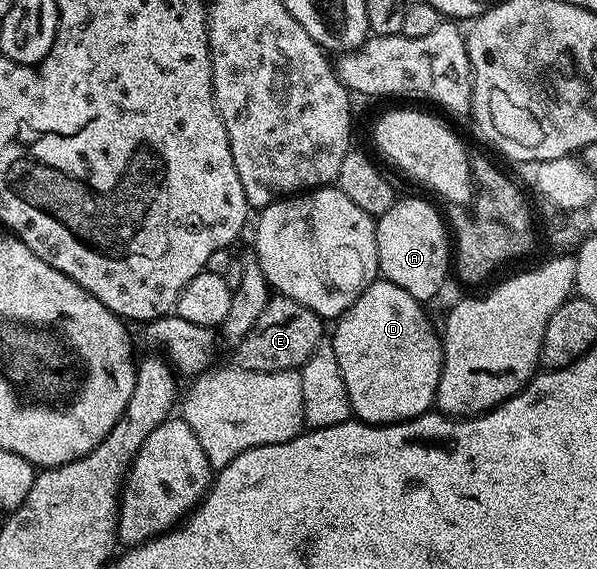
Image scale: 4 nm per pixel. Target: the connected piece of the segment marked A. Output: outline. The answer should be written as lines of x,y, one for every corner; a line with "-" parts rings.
399,197
393,202
391,206
386,209
384,213
377,219
376,222
376,248
378,249
378,269
380,271
381,277
385,281
396,284
400,288
404,288
404,292
408,292
408,296
412,296
423,304
429,303
429,298
434,298
442,290
442,285
446,282
446,273
451,273
452,270
452,238
446,235
446,226
442,223
442,218
438,215
438,210
430,202
425,202
422,198
402,198

